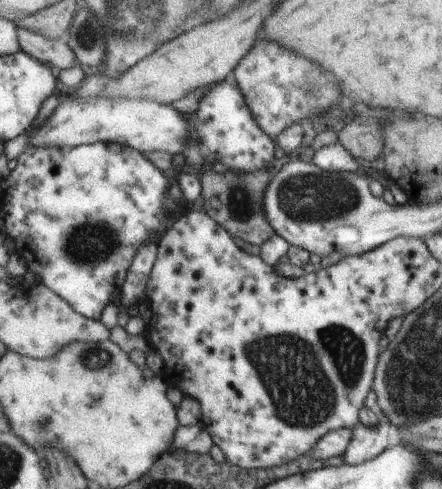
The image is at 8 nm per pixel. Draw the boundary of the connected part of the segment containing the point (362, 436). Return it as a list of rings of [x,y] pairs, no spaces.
[[[374,405],[375,410],[375,426],[355,426],[351,428],[351,436],[343,453],[343,464],[357,465],[365,460],[373,459],[381,454],[390,444],[399,442],[399,434],[391,425],[391,422],[383,416]]]

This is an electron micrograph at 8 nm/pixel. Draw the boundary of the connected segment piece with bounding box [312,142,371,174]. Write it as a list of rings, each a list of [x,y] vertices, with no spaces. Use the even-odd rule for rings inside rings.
[[[334,143],[319,148],[314,152],[312,163],[325,172],[351,172],[351,174],[359,174],[359,170],[371,168],[364,163],[355,162],[355,158],[341,146],[341,144]]]

